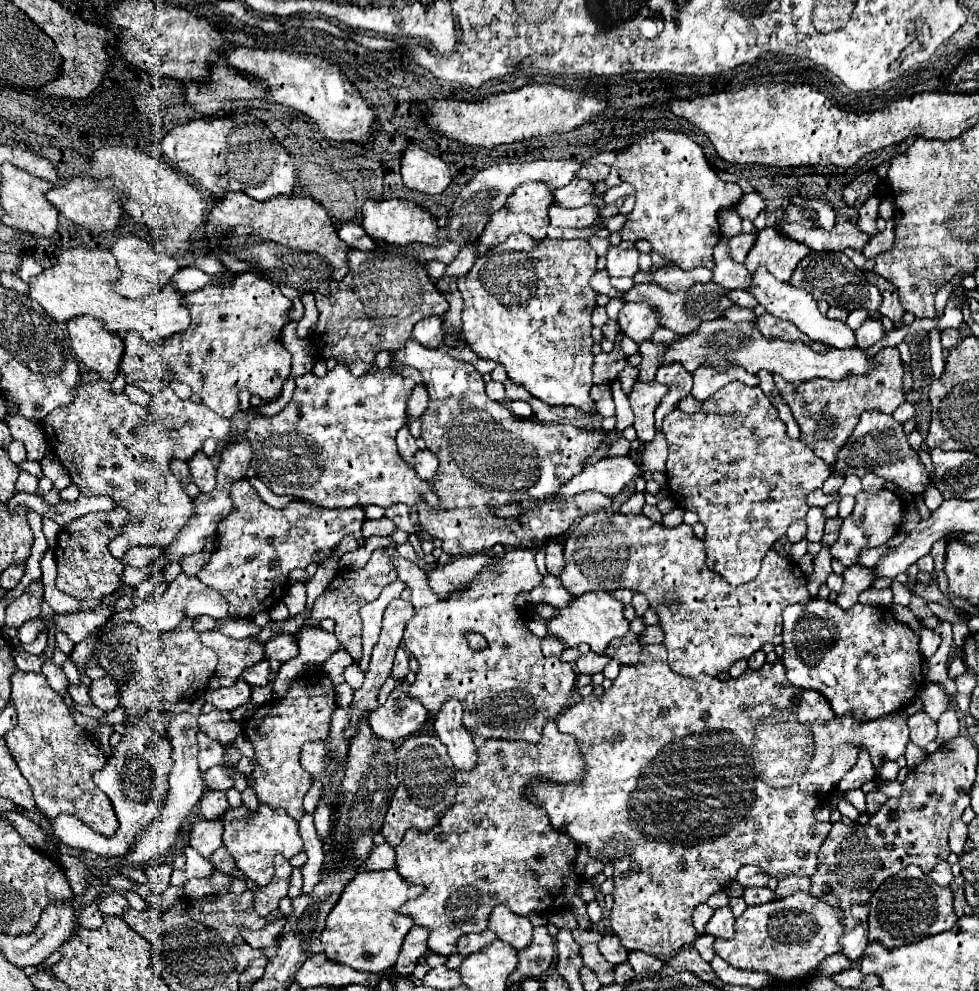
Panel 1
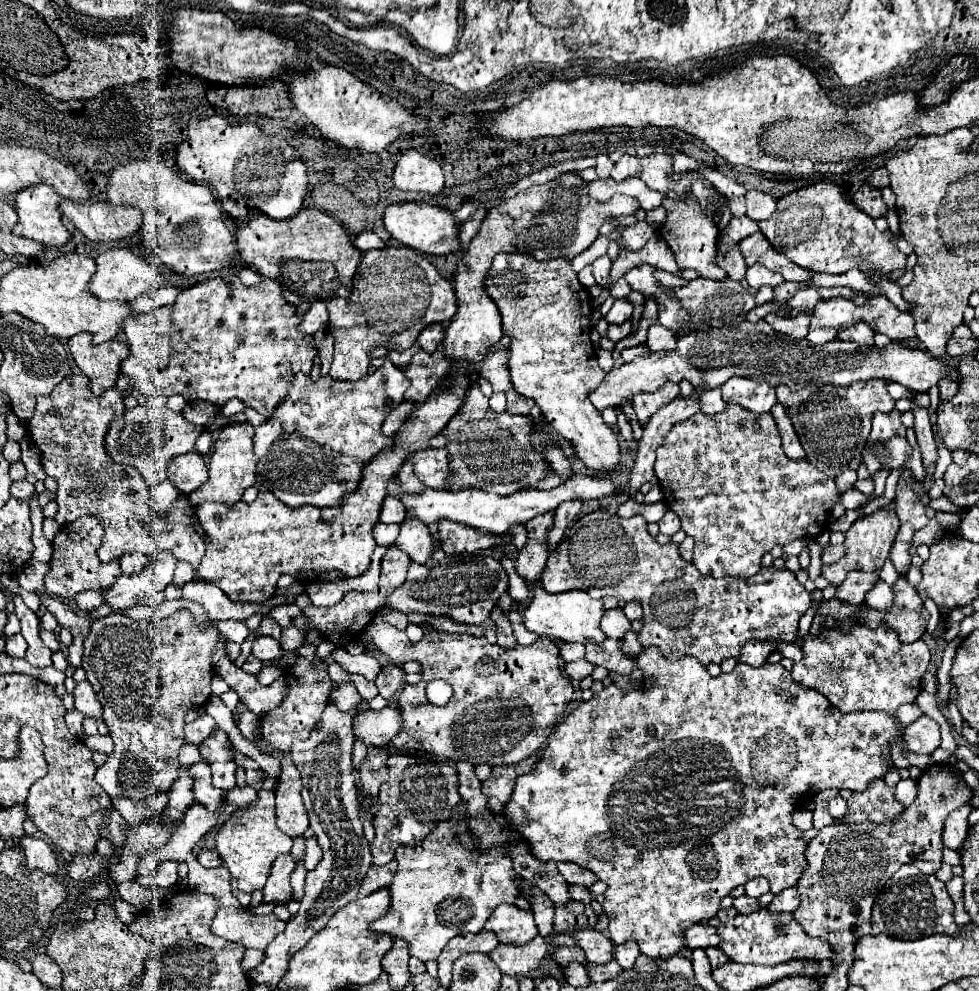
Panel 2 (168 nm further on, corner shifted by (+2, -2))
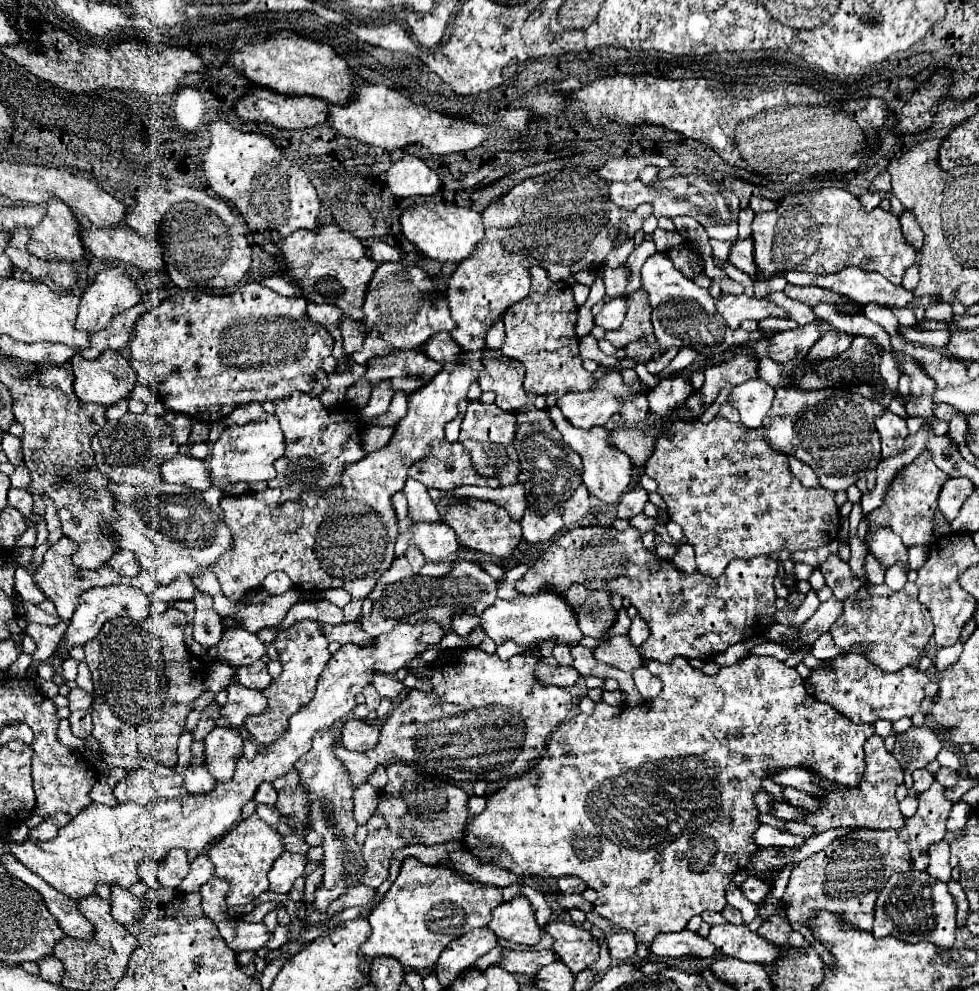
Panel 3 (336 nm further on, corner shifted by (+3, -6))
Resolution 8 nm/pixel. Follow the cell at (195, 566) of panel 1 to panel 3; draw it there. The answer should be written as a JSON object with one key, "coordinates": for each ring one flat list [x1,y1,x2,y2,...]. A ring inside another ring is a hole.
{"coordinates":[[181,574,177,582,171,582,167,586,161,586,159,590,155,590,151,594,151,600,153,602,165,602,165,604,171,606,177,600,193,600,195,594,197,594,197,590,195,590,191,578,185,576,185,574]]}

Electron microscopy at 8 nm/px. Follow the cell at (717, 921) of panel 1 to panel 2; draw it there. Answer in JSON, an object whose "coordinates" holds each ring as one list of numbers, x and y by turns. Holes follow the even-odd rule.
{"coordinates":[[694,924,690,930,686,930,686,948,706,948,706,946,718,946,720,944,720,934,714,926,702,926]]}

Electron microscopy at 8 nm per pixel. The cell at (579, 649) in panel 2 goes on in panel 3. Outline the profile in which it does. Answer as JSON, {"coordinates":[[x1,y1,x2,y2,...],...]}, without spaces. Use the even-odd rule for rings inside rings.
{"coordinates":[[555,644,553,646,553,656,555,660,561,664,561,666,571,666,573,664,573,658,571,658,571,652,569,652,569,646,567,644]]}

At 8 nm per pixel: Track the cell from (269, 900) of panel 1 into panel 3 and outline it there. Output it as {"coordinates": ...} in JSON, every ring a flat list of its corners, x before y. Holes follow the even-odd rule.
{"coordinates":[[283,852,271,872,269,872,269,890,271,892,279,892,279,894,287,894,293,888,293,882,303,874,307,864,307,854,293,854,293,852]]}

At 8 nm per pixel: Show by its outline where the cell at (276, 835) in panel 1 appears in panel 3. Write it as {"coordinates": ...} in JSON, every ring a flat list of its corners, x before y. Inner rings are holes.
{"coordinates":[[249,816,247,820,241,820,231,832,221,836,207,852,211,862,215,864,215,876,229,882,227,892,227,904,229,906,245,906,253,902,259,894,269,890,267,872,271,870,277,856,285,852,285,846,281,842,281,834,265,824,259,816]]}

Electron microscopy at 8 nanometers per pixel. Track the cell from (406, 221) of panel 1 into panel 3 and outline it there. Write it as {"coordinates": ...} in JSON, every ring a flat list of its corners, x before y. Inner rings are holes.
{"coordinates":[[427,202,407,208,401,216,401,226,407,240,411,240,427,258,439,262,463,262,483,238,483,222,479,212,443,202]]}

